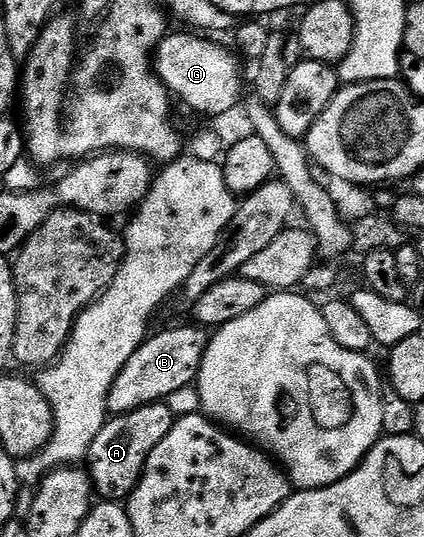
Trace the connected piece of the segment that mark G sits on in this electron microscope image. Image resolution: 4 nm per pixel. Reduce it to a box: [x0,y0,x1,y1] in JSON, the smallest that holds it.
[155,33,241,115]

